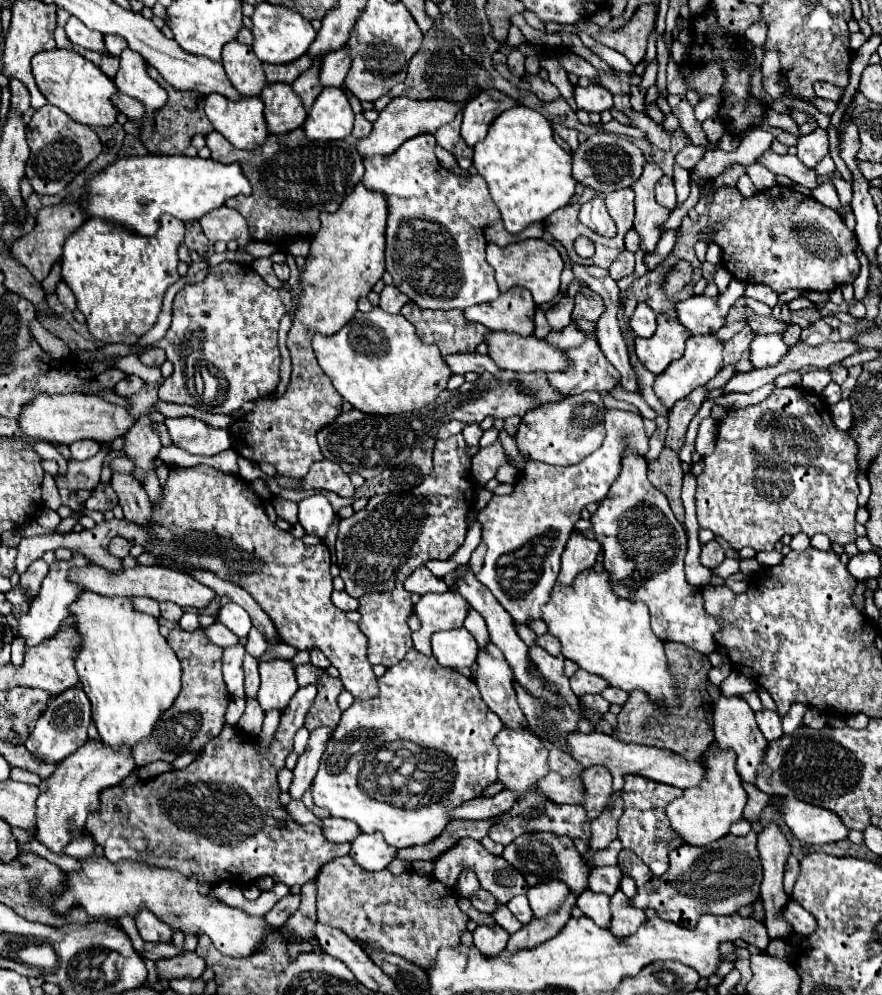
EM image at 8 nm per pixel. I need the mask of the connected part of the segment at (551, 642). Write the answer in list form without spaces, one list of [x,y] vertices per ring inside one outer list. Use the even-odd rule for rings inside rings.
[[[544,634],[544,636],[538,636],[536,644],[540,644],[548,654],[552,656],[560,656],[560,650],[562,650],[562,644],[552,636],[552,634]]]

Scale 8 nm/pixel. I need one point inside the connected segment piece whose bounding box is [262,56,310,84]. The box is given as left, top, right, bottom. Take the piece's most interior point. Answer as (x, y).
(288, 73)

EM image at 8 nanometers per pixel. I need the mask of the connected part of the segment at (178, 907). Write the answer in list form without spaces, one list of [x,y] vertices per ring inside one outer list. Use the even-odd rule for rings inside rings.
[[[90,856],[86,860],[82,860],[82,872],[70,872],[70,882],[68,888],[64,890],[64,894],[54,902],[54,910],[58,914],[66,914],[74,904],[82,904],[86,908],[86,912],[90,916],[102,916],[102,918],[114,918],[118,920],[122,914],[130,914],[136,916],[136,910],[140,906],[146,906],[148,910],[152,910],[160,920],[164,920],[170,928],[174,930],[182,930],[184,934],[208,934],[214,942],[214,946],[226,954],[226,956],[248,956],[252,954],[258,944],[262,942],[264,934],[268,930],[272,930],[264,918],[256,918],[256,916],[248,916],[236,908],[230,908],[222,902],[210,902],[204,894],[198,892],[196,888],[196,880],[194,878],[182,878],[182,874],[172,874],[170,870],[156,870],[154,866],[140,866],[140,862],[108,862],[106,858],[98,858],[98,856]]]

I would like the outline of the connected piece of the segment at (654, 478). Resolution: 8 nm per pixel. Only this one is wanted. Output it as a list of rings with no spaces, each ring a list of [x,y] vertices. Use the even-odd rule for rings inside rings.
[[[664,446],[660,456],[656,460],[648,462],[648,480],[668,498],[668,502],[680,522],[684,520],[684,506],[680,500],[682,478],[684,478],[684,470],[680,466],[678,452],[672,450],[670,446]]]

